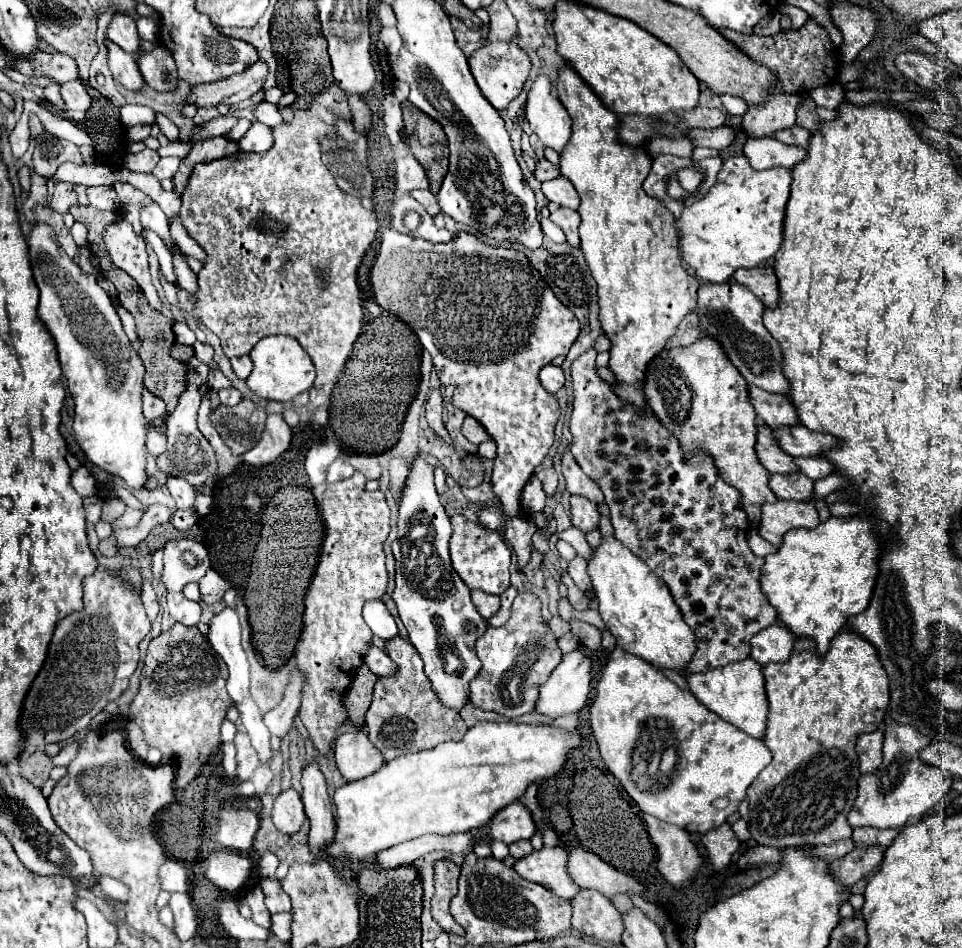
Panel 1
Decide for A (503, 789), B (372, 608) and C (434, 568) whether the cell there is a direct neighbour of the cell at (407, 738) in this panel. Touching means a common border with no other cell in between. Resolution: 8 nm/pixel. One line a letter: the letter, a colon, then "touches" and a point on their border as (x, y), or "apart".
A: touches (428, 748)
B: touches (391, 637)
C: touches (428, 679)

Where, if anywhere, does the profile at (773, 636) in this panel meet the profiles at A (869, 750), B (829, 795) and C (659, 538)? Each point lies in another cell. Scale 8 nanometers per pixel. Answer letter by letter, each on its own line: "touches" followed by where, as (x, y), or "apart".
A: apart
B: touches (784, 662)
C: touches (756, 634)

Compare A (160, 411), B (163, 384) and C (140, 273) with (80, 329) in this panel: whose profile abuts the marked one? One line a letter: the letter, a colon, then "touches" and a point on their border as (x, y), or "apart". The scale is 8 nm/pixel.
A: touches (142, 408)
B: touches (140, 357)
C: apart

